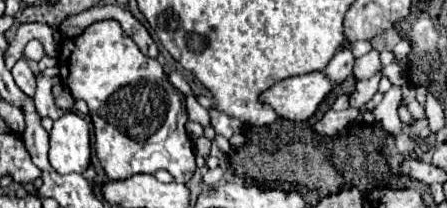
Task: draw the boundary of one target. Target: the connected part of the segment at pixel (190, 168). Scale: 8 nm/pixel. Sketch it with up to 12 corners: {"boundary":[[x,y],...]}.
{"boundary":[[119,21],[59,45],[109,181],[195,173],[183,93]]}

